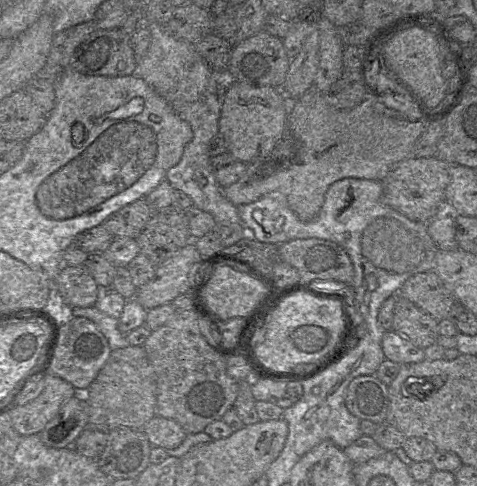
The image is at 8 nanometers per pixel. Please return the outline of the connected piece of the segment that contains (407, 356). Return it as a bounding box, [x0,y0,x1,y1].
[382,331,425,365]

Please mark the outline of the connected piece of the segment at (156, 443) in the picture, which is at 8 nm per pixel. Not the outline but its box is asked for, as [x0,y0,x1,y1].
[142,416,187,450]

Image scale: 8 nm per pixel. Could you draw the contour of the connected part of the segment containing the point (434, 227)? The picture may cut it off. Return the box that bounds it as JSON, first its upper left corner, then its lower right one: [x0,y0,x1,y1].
[427,201,458,251]

